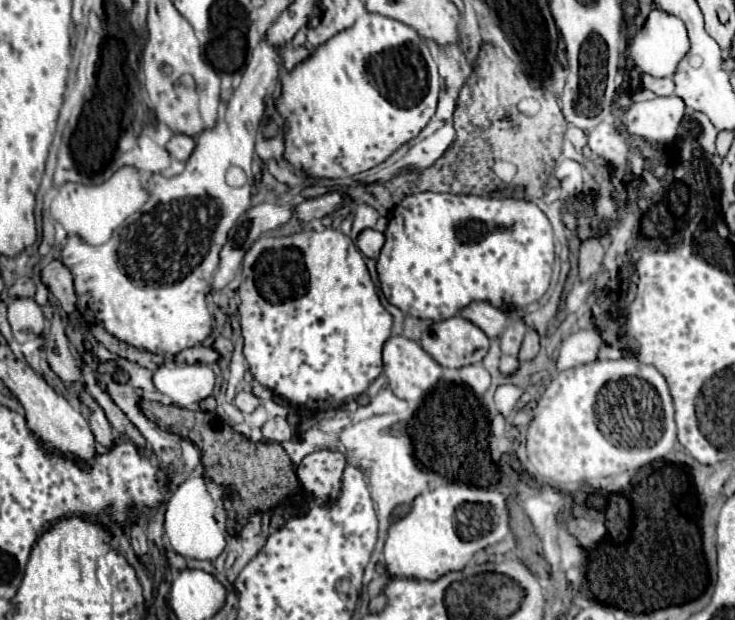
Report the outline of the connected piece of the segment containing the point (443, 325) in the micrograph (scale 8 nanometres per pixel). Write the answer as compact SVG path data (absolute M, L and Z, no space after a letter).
M459 316L431 324L421 336L421 346L443 368L461 368L485 358L489 338L473 322Z

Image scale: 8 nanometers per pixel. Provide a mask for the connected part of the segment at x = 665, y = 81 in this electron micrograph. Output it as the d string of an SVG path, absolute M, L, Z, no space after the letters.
M643 76L641 78L643 82L643 88L655 92L657 96L671 96L673 94L673 80L671 78L653 78L653 76Z

